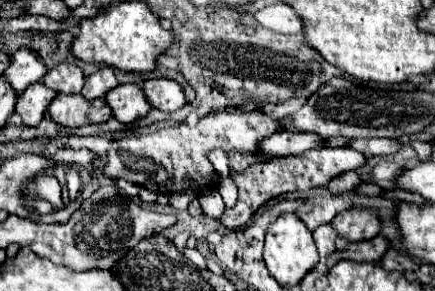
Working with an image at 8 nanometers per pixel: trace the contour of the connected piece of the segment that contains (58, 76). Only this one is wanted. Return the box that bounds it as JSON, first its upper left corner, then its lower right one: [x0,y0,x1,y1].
[43,62,85,94]

